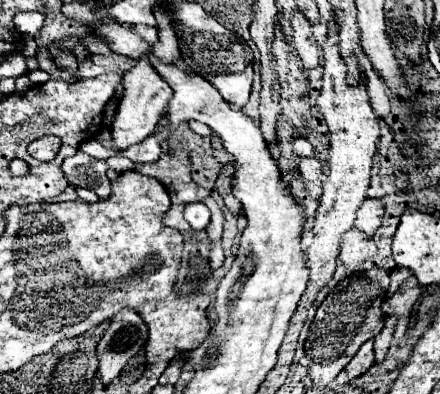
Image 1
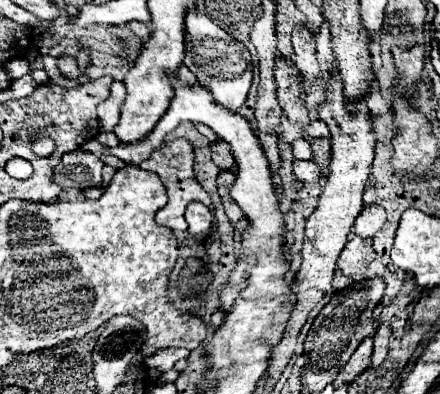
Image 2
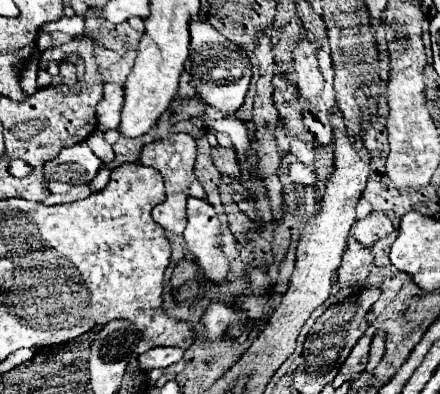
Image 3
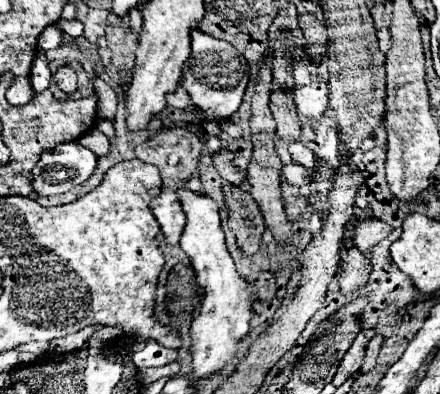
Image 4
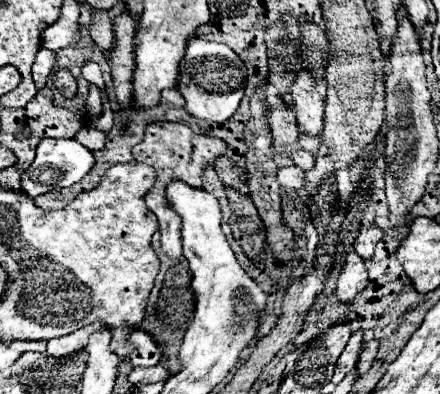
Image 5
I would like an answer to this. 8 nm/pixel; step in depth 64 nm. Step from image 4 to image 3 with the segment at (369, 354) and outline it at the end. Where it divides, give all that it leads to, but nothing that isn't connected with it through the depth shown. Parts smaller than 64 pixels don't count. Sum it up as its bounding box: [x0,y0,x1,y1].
[366,332,384,370]

